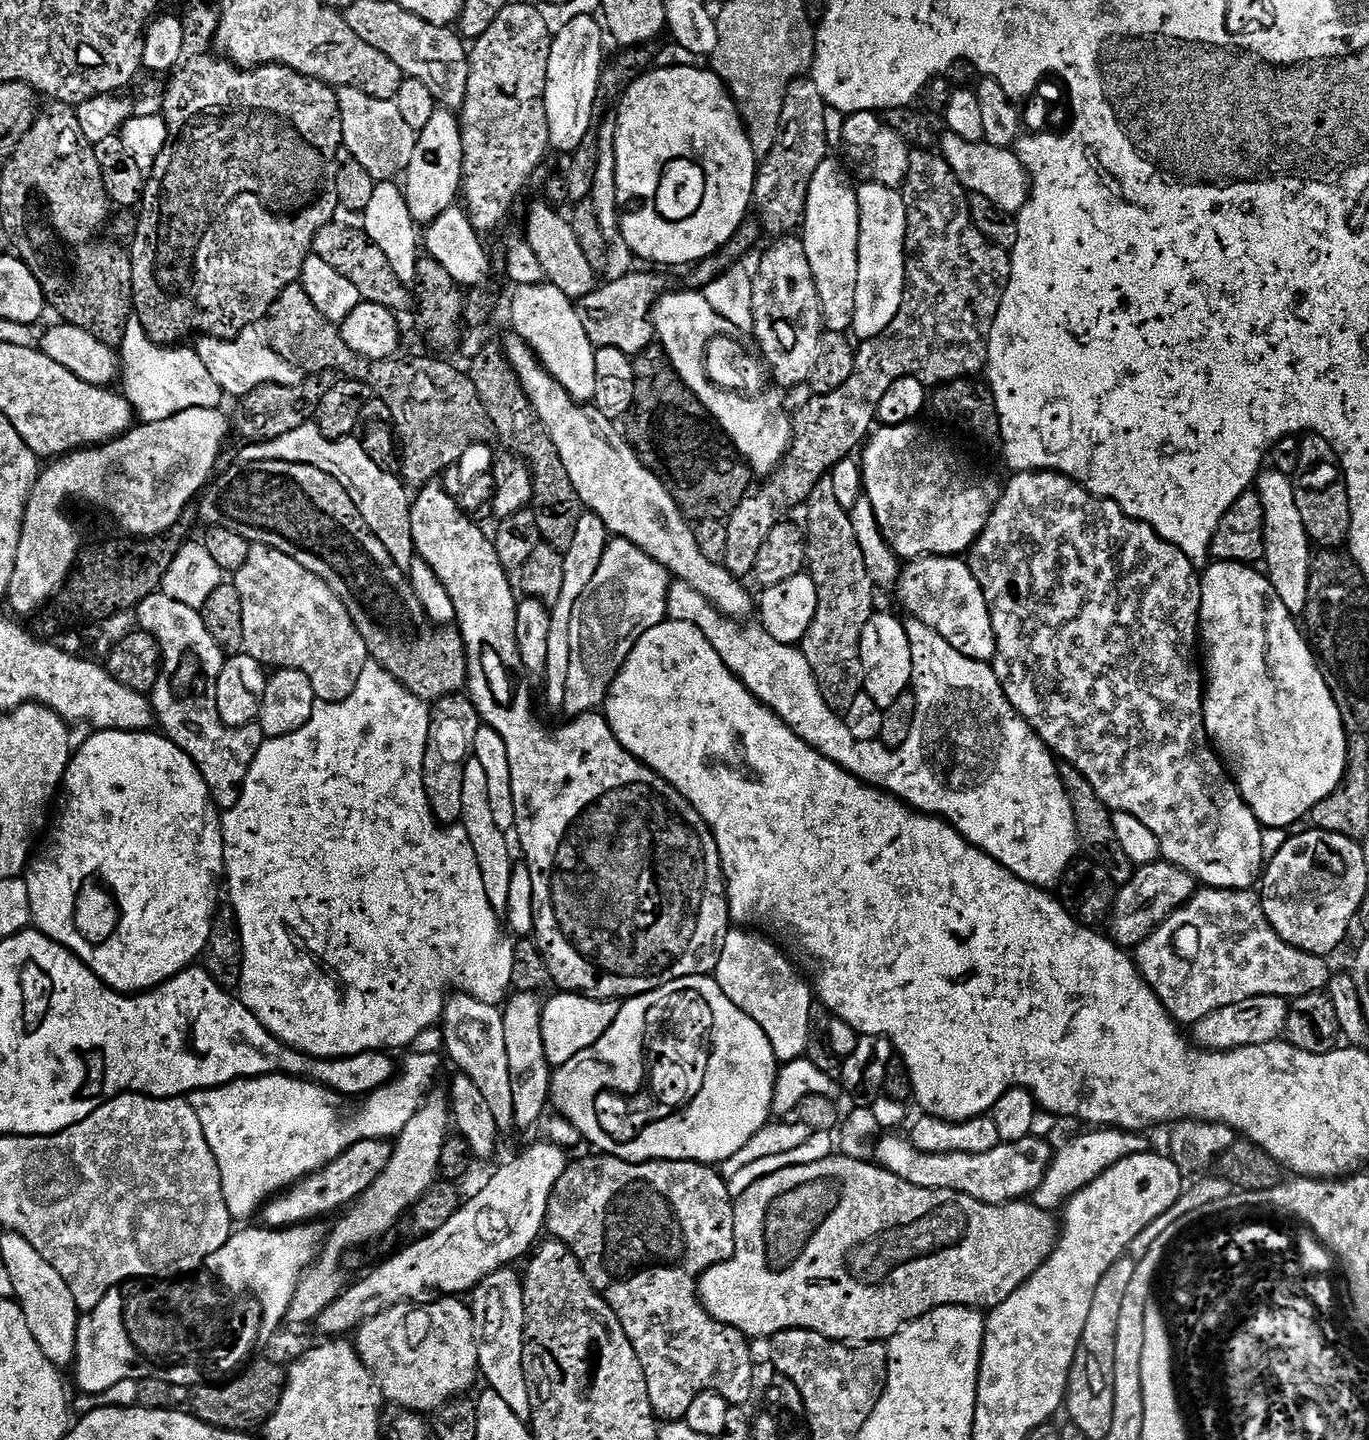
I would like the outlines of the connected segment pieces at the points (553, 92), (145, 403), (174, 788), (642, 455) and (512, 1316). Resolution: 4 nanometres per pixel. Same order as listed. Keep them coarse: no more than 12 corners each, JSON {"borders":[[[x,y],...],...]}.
{"borders":[[[595,15],[552,37],[548,142],[571,154],[593,131],[604,32]],[[129,317],[124,397],[146,424],[219,409],[224,393],[188,346],[153,343]],[[96,730],[26,868],[121,994],[203,957],[222,816],[152,730]],[[659,343],[634,356],[626,439],[685,520],[754,476]],[[499,1268],[470,1293],[479,1375],[527,1421],[524,1285]]]}

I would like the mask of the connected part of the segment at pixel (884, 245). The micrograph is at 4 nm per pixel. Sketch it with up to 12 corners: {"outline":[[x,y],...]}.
{"outline":[[864,182],[857,284],[904,292],[903,191]]}

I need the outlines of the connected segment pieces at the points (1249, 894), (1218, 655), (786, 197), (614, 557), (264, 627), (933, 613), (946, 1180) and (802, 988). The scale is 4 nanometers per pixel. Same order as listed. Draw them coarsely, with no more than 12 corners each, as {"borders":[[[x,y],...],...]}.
{"borders":[[[1205,887],[1136,945],[1180,1026],[1324,992],[1252,890]],[[1203,569],[1204,725],[1288,828],[1345,782],[1349,733],[1263,571]],[[811,78],[788,87],[774,150],[756,169],[769,237],[801,227],[811,179],[830,156]],[[612,538],[570,614],[566,686],[609,687],[670,573]],[[265,544],[234,576],[243,651],[341,704],[368,644],[322,578]],[[905,563],[896,592],[911,619],[966,658],[996,639],[971,563]],[[1036,1134],[990,1150],[875,1141],[880,1167],[983,1204],[1031,1197],[1054,1155]],[[730,933],[714,979],[777,1061],[808,1048],[809,985],[771,939]]]}

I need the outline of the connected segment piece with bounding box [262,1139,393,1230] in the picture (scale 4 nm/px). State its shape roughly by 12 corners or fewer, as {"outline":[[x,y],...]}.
{"outline":[[387,1139],[341,1156],[272,1196],[263,1227],[319,1221],[359,1199],[390,1162]]}

